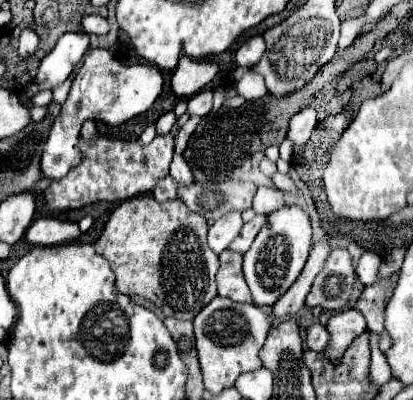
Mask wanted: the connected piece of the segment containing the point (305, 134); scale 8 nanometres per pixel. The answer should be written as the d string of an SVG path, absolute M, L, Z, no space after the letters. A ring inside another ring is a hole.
M303 107L291 117L289 125L289 139L295 145L305 145L311 137L311 131L317 125L317 109L315 107Z

